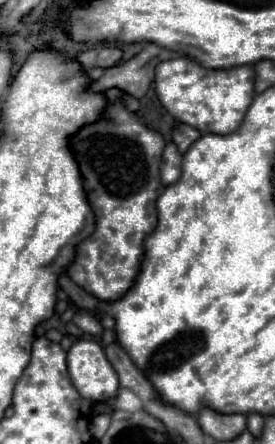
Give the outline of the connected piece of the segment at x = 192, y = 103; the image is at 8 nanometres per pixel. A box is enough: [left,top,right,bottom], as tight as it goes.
[154,56,255,134]

